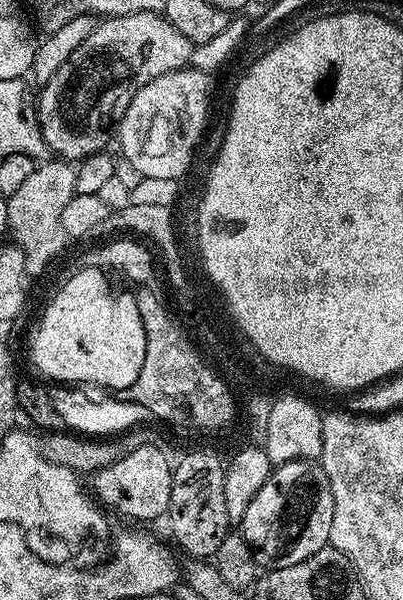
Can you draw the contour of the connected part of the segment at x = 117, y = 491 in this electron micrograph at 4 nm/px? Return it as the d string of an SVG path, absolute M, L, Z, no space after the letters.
M146 442L123 451L113 464L97 469L93 476L94 488L103 502L122 516L131 516L134 520L154 520L157 516L165 517L170 511L174 481L171 461L166 461L160 449Z

